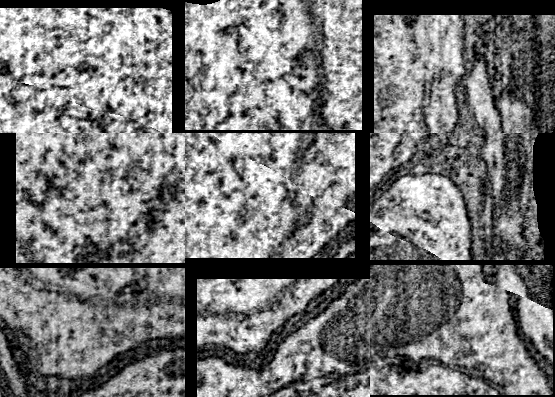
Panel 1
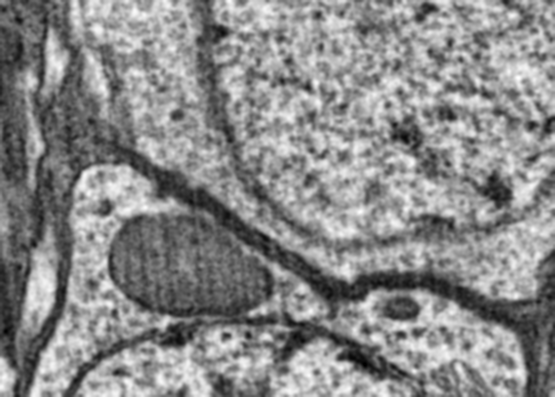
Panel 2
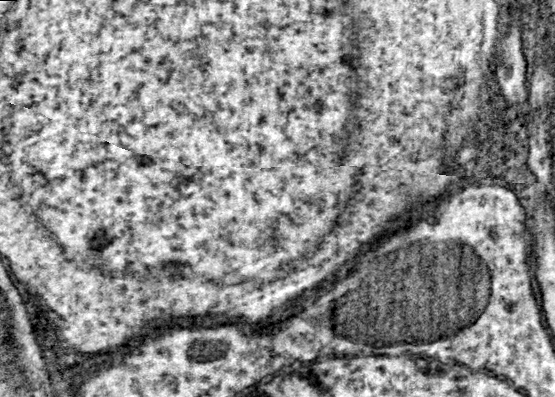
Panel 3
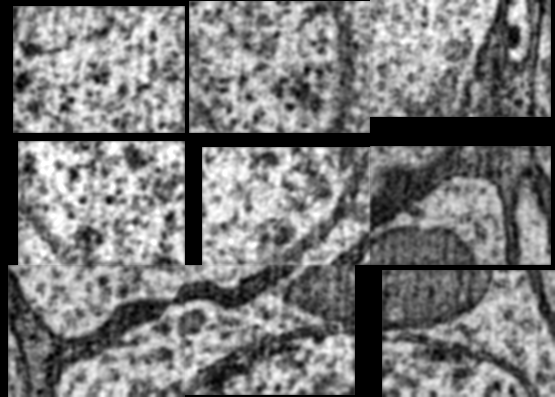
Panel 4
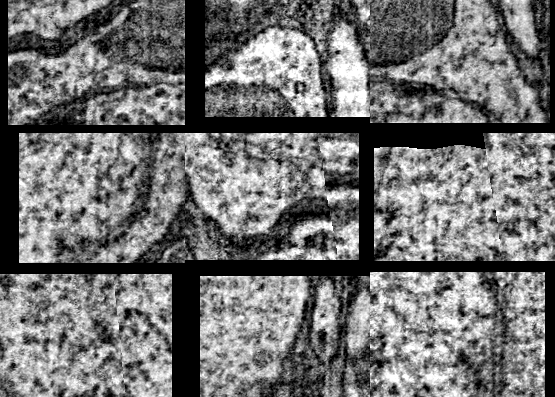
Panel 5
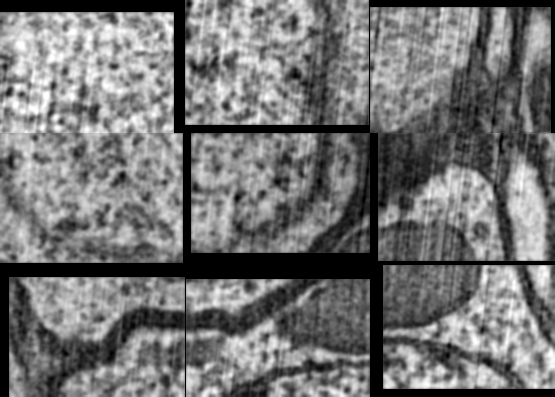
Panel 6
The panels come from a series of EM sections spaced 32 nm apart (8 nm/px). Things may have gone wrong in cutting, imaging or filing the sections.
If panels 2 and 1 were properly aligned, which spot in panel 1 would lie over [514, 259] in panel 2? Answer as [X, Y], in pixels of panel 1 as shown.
[61, 330]

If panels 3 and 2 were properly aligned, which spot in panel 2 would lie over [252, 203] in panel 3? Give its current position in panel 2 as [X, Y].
[343, 163]

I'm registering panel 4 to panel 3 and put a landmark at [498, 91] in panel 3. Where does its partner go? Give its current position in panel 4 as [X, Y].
[505, 58]

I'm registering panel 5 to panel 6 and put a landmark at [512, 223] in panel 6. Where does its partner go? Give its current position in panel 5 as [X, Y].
[331, 82]

